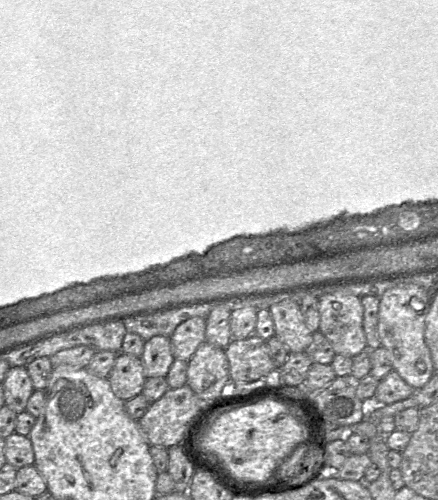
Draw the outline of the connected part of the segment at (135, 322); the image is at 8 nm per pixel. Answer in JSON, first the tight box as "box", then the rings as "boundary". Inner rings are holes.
{"box":[123,304,219,342],"boundary":[[[204,304],[137,315],[123,320],[128,333],[139,335],[145,342],[154,336],[171,337],[175,329],[193,317],[207,319],[214,307],[219,304]]]}

